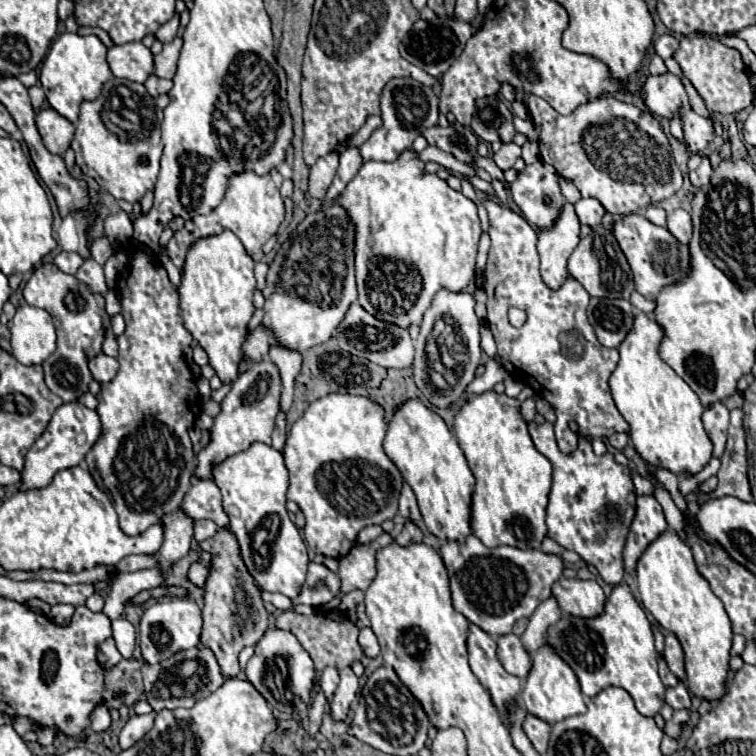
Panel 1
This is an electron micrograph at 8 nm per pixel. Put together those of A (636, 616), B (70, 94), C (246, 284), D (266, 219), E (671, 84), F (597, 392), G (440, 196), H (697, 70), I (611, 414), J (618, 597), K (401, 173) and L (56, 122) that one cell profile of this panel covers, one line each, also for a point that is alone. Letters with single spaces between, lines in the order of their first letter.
A J
B
C
D
E
F I
G K
H
L

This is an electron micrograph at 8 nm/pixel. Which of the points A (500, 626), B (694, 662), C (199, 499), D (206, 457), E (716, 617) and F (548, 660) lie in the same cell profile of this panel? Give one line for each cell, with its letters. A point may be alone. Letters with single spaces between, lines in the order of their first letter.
A
B E
C
D
F

